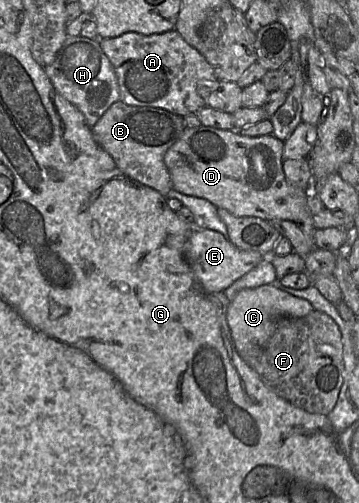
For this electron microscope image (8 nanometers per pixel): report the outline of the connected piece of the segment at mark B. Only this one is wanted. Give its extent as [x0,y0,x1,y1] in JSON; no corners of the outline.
[91,100,184,196]

